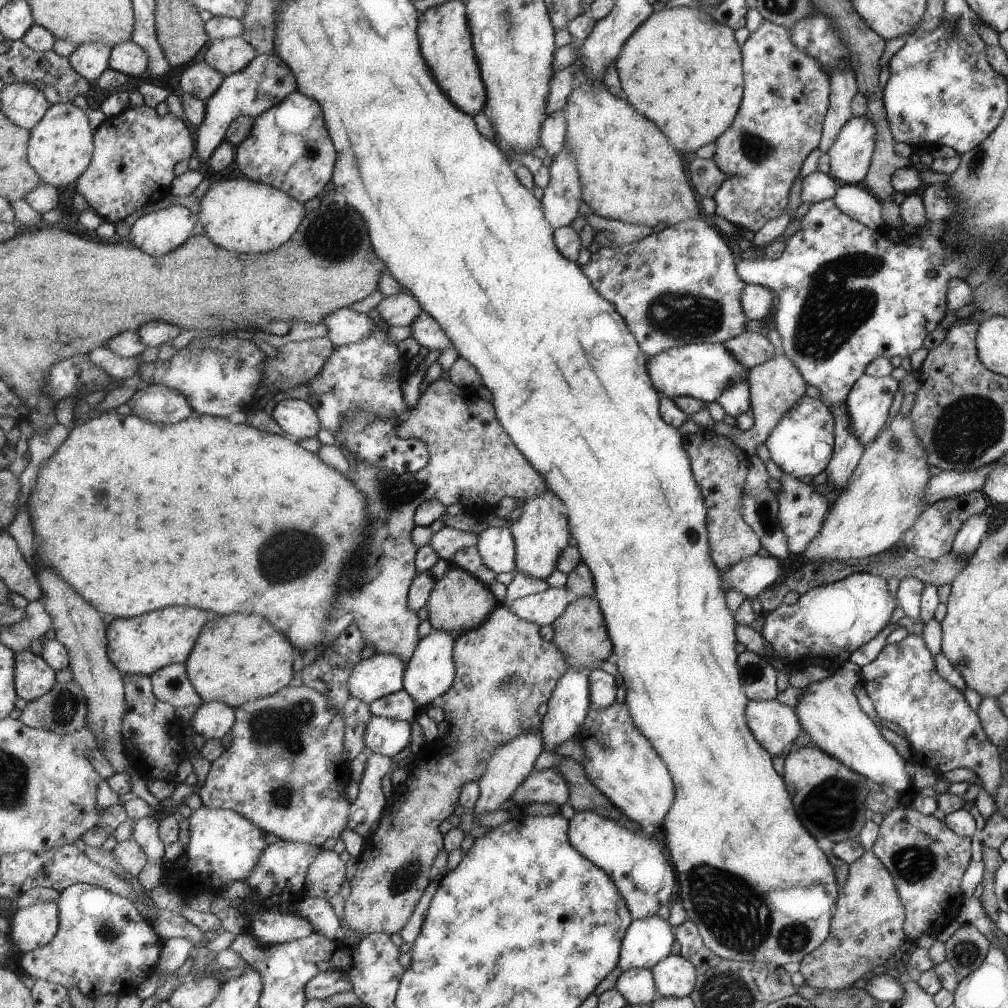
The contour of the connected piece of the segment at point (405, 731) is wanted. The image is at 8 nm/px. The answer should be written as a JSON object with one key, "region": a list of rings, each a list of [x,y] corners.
{"region":[[[374,716],[366,732],[366,748],[372,753],[392,757],[413,743],[411,723]]]}

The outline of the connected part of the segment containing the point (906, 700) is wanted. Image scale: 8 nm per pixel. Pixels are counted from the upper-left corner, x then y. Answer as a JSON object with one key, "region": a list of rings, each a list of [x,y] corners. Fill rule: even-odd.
{"region":[[[906,634],[899,642],[885,645],[871,662],[860,669],[861,686],[872,702],[876,716],[883,724],[901,730],[912,752],[912,762],[929,767],[938,776],[953,768],[968,768],[977,777],[979,787],[993,799],[1003,778],[999,750],[988,739],[981,720],[967,706],[963,694],[937,674],[934,656],[927,650],[922,635]]]}

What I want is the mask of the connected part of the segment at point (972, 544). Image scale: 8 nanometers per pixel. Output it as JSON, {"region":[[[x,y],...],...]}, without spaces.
{"region":[[[981,513],[971,516],[956,532],[952,542],[952,553],[959,558],[969,558],[979,541],[987,535],[985,532],[987,532],[986,517]]]}

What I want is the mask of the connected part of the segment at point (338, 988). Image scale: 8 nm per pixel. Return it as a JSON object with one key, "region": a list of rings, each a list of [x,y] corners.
{"region":[[[331,969],[314,976],[306,986],[308,999],[326,999],[331,995],[351,991],[354,984],[342,970]]]}

